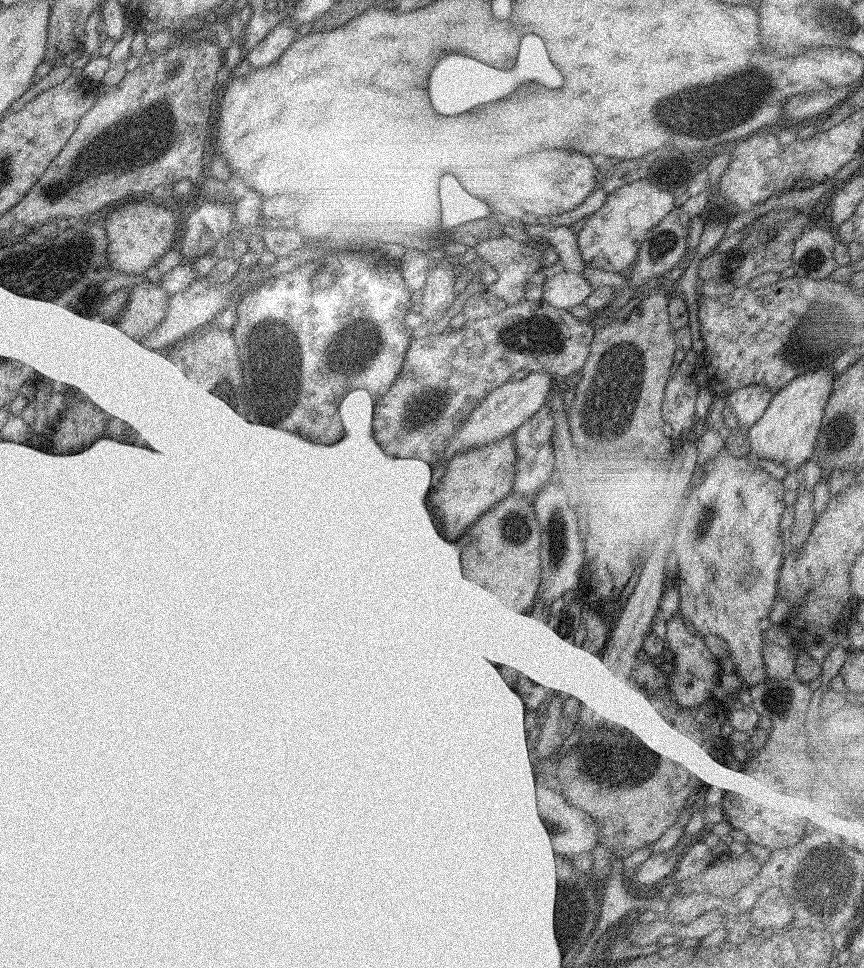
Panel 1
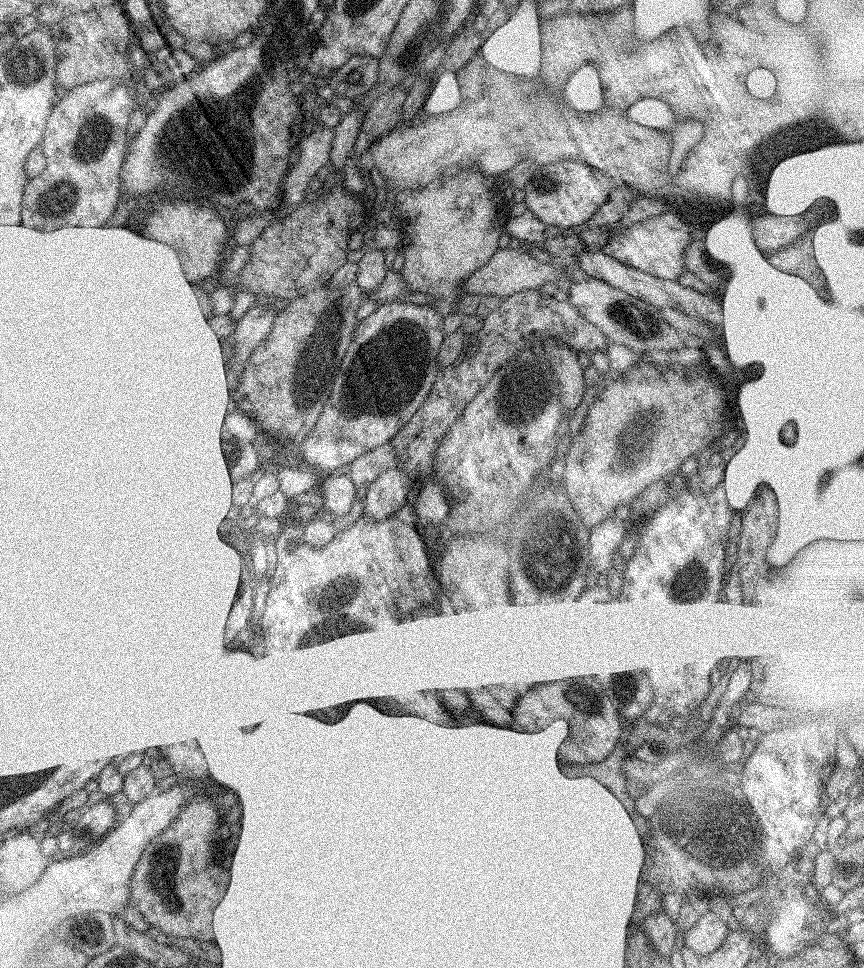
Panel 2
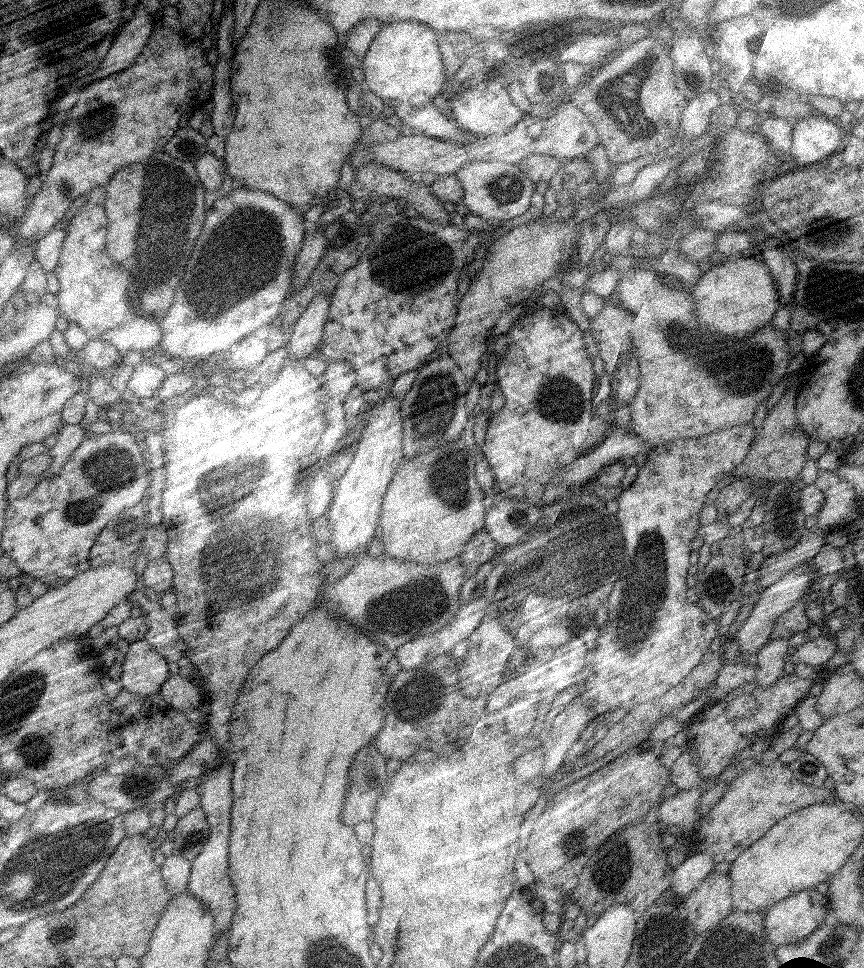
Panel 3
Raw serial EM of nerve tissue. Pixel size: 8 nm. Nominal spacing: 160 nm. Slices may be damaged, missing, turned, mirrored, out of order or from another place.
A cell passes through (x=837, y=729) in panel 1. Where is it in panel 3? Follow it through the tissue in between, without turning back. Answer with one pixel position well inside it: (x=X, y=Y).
(x=781, y=596)

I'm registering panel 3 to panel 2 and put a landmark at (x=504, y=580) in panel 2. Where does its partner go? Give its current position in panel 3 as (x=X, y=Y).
(x=410, y=410)

